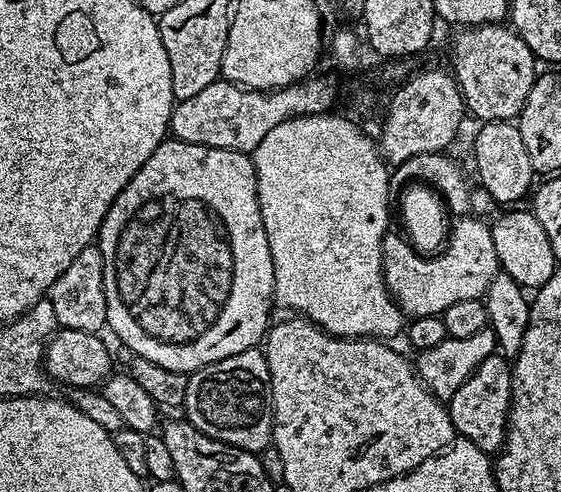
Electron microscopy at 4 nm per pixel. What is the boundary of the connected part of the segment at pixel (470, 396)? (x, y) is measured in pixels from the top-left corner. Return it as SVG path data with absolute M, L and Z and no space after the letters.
M502 353L490 354L485 360L481 360L479 367L457 388L457 392L451 397L449 409L451 422L455 425L456 435L465 440L473 440L477 448L481 448L488 456L494 455L503 449L503 442L507 439L507 415L511 413L511 368L512 363L504 358Z

